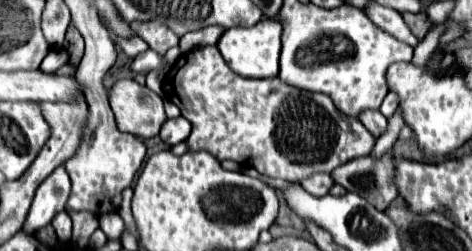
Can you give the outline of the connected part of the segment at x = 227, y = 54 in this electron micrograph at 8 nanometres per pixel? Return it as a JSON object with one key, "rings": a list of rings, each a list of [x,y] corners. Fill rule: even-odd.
{"rings":[[[262,19],[252,27],[232,27],[226,29],[218,41],[218,49],[222,57],[228,61],[230,69],[234,69],[242,77],[276,77],[278,75],[278,57],[280,57],[280,37],[282,25],[278,19]]]}

